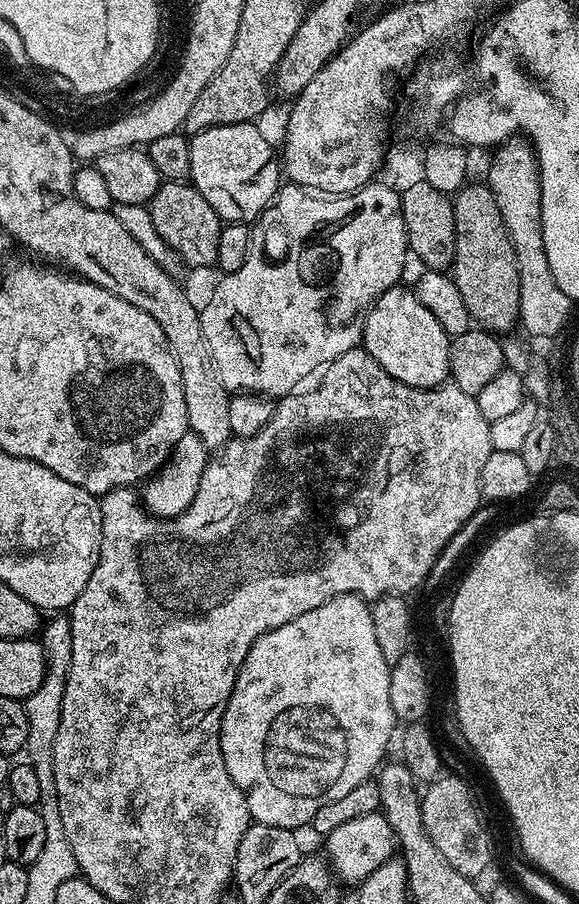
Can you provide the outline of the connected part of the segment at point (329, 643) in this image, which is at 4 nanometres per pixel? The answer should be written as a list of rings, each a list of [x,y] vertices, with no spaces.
[[[347,592],[341,596],[335,596],[322,606],[286,622],[269,632],[263,632],[250,646],[246,658],[242,662],[240,672],[236,675],[232,697],[224,707],[224,717],[220,723],[220,745],[222,746],[222,758],[226,762],[226,770],[230,778],[242,790],[246,798],[249,817],[255,823],[266,826],[282,826],[300,830],[300,827],[311,825],[314,814],[322,810],[330,802],[338,798],[346,798],[354,786],[365,784],[367,780],[381,767],[385,759],[384,751],[388,743],[393,743],[392,731],[397,731],[398,721],[394,710],[390,706],[390,666],[386,658],[382,658],[382,649],[378,646],[378,637],[374,634],[374,618],[369,601],[363,600]]]

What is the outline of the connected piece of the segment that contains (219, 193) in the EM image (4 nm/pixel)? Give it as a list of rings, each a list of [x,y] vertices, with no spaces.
[[[255,123],[218,126],[191,137],[190,183],[224,222],[252,222],[282,187],[282,160]]]

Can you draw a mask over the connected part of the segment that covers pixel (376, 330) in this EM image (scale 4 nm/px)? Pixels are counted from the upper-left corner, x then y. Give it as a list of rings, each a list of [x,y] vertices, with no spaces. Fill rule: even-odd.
[[[397,286],[386,290],[368,309],[364,318],[362,347],[374,358],[374,362],[378,362],[378,366],[382,366],[382,370],[386,370],[386,374],[390,374],[398,382],[415,388],[438,388],[449,379],[448,342],[450,337],[445,334],[444,327],[438,322],[438,318],[434,318],[434,314],[430,314],[430,310],[422,306],[415,291],[411,287],[404,287]]]

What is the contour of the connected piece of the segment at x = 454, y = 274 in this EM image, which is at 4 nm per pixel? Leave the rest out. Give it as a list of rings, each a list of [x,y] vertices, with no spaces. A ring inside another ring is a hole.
[[[484,182],[472,183],[465,183],[452,200],[456,253],[450,275],[473,321],[493,334],[508,334],[520,319],[518,262],[494,194]]]

